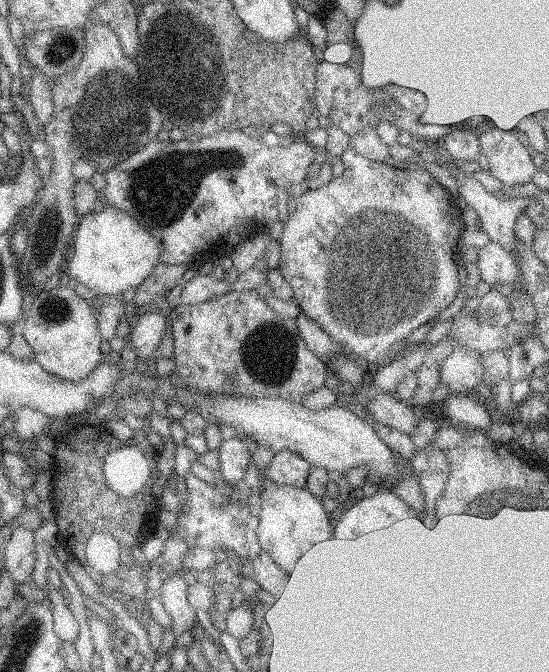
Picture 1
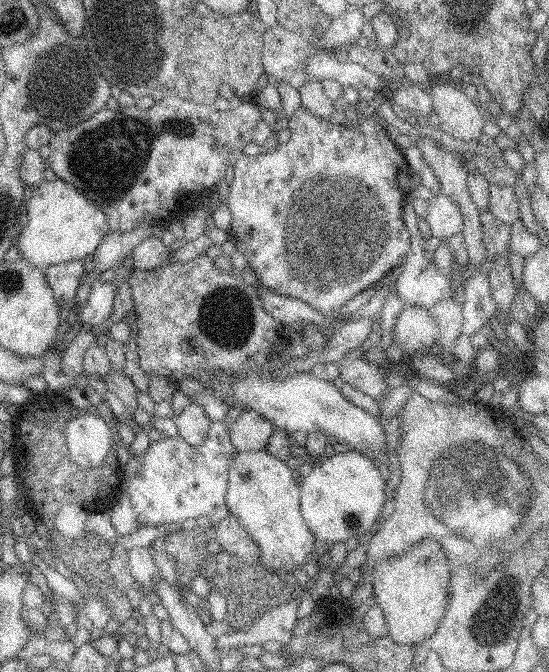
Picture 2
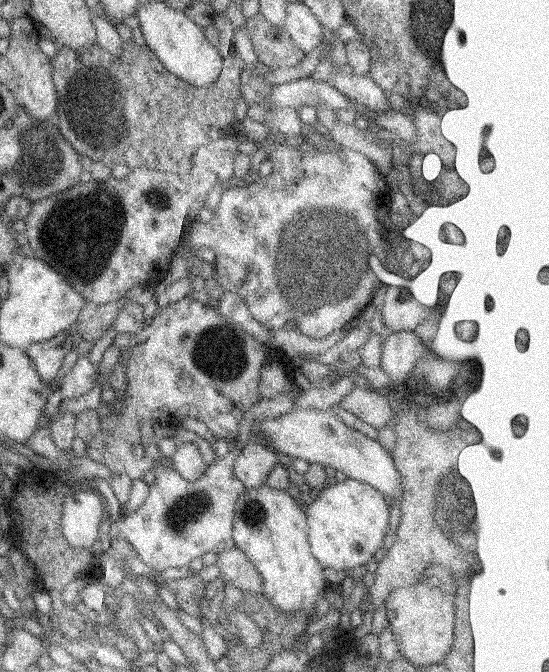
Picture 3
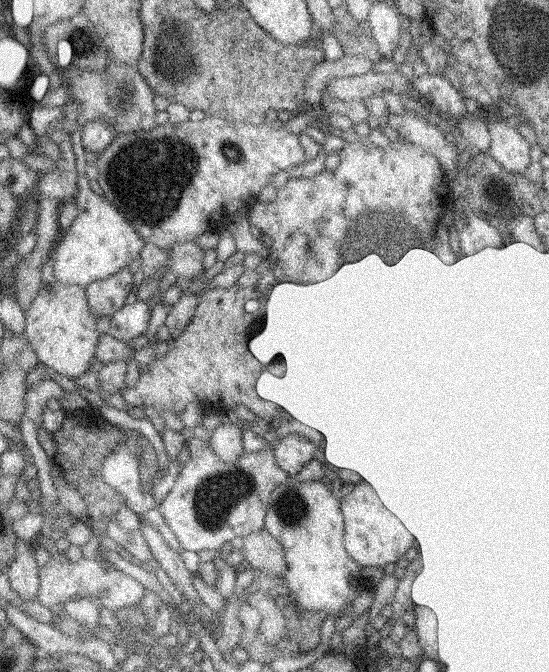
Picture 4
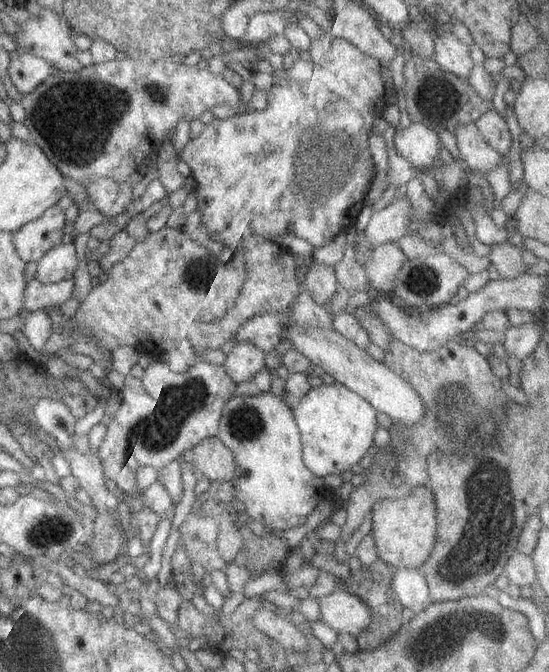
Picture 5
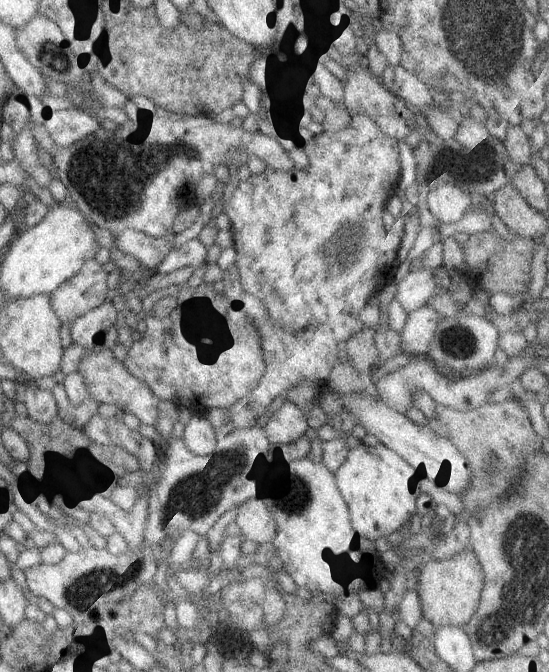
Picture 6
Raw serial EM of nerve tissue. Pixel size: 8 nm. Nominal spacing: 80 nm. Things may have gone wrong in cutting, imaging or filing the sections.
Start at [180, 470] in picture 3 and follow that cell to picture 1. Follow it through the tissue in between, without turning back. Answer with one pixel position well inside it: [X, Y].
[233, 458]

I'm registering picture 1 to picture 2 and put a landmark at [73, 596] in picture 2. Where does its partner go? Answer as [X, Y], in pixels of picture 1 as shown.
[103, 625]

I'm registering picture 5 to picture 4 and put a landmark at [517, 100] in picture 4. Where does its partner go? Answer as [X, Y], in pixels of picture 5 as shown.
[460, 4]

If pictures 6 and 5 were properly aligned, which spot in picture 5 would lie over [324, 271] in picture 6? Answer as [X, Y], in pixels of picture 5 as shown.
[301, 189]

